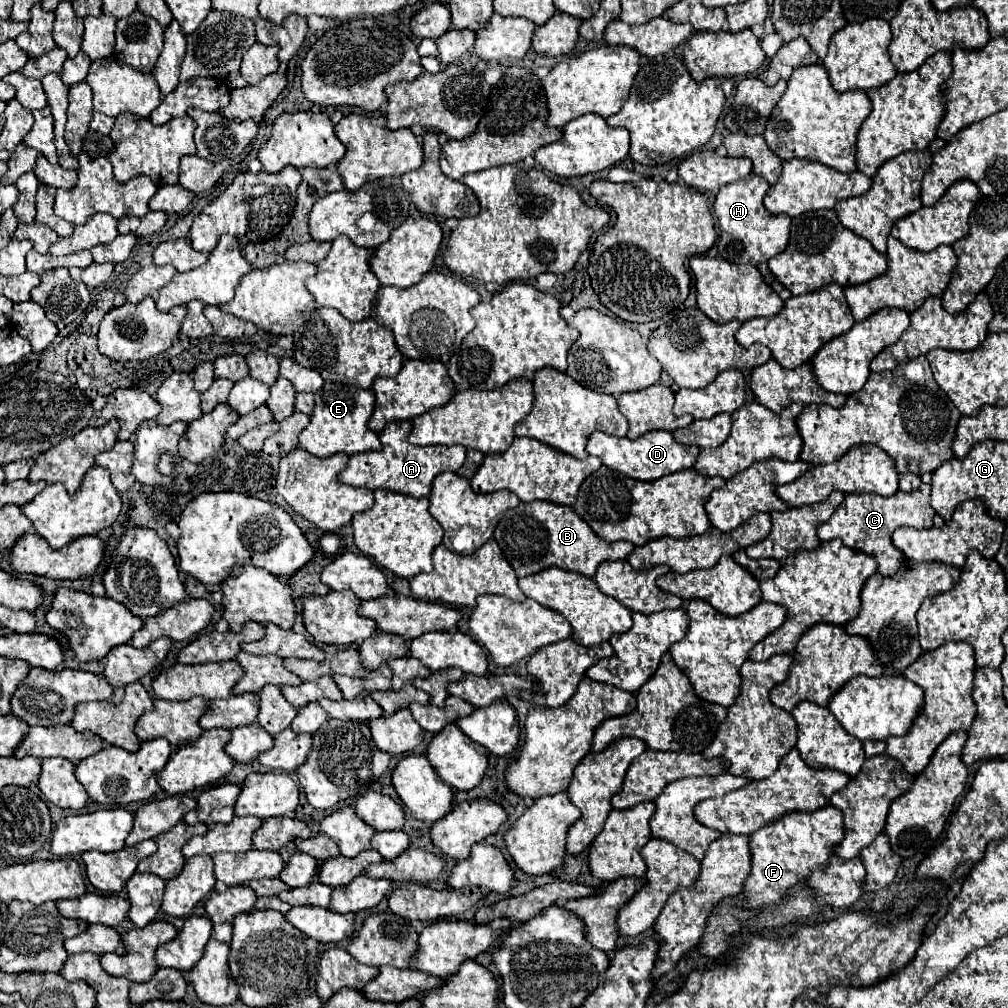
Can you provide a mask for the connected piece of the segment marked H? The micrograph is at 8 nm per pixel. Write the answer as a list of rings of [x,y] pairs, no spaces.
[[[750,173],[742,181],[726,185],[718,191],[714,201],[714,215],[718,217],[718,225],[722,231],[718,241],[720,259],[726,259],[738,265],[744,265],[744,263],[760,265],[786,249],[788,237],[790,237],[790,217],[772,215],[766,211],[762,199],[768,187],[770,185],[760,175]]]

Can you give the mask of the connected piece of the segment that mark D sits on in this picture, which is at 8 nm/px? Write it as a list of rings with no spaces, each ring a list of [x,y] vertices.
[[[602,431],[592,433],[586,445],[586,451],[590,455],[596,455],[598,459],[602,459],[602,463],[618,473],[624,473],[632,479],[638,481],[654,481],[660,479],[664,475],[682,471],[682,469],[690,469],[700,453],[698,447],[694,445],[680,445],[676,443],[676,439],[672,437],[670,431],[648,431],[646,435],[642,435],[640,439],[628,439],[628,437],[612,437],[606,435]]]

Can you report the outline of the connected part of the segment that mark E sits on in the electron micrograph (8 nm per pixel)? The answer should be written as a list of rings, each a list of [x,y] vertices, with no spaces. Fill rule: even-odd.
[[[328,381],[324,383],[322,389],[314,393],[314,397],[316,397],[316,407],[314,413],[310,415],[310,425],[300,433],[300,447],[304,447],[316,457],[330,457],[340,451],[348,455],[374,451],[382,445],[378,433],[372,433],[368,427],[376,403],[372,389],[358,389]]]

